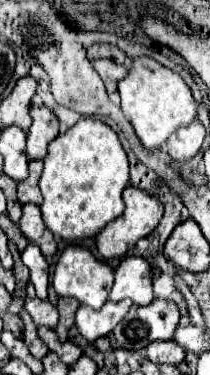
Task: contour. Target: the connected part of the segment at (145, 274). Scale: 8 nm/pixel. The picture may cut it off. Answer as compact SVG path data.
M125 256L115 268L115 284L109 292L111 302L131 298L133 304L149 304L153 296L153 272L145 258Z

